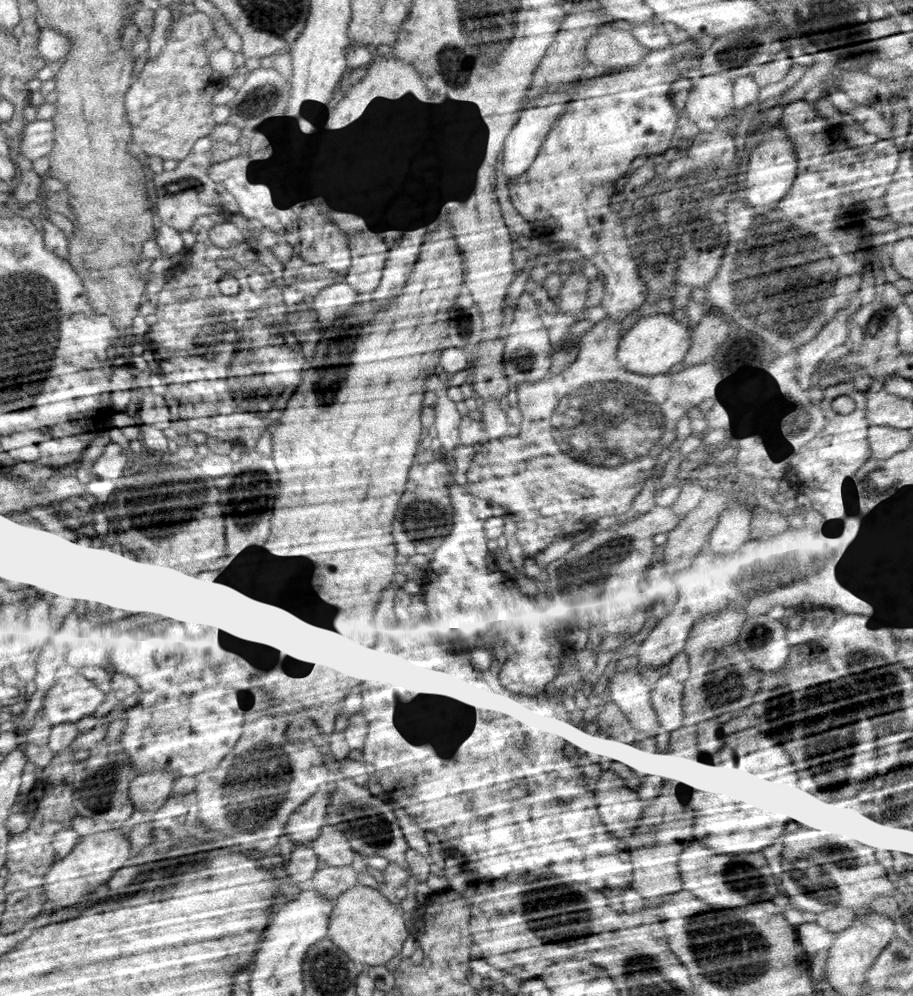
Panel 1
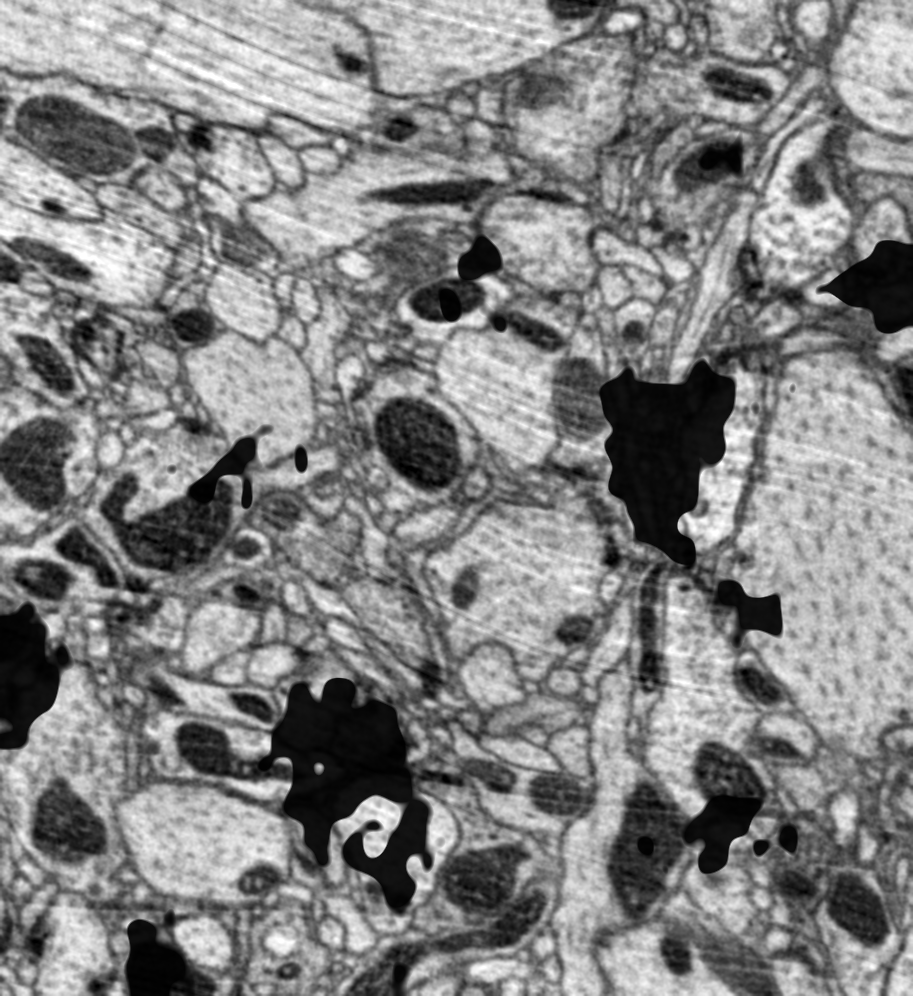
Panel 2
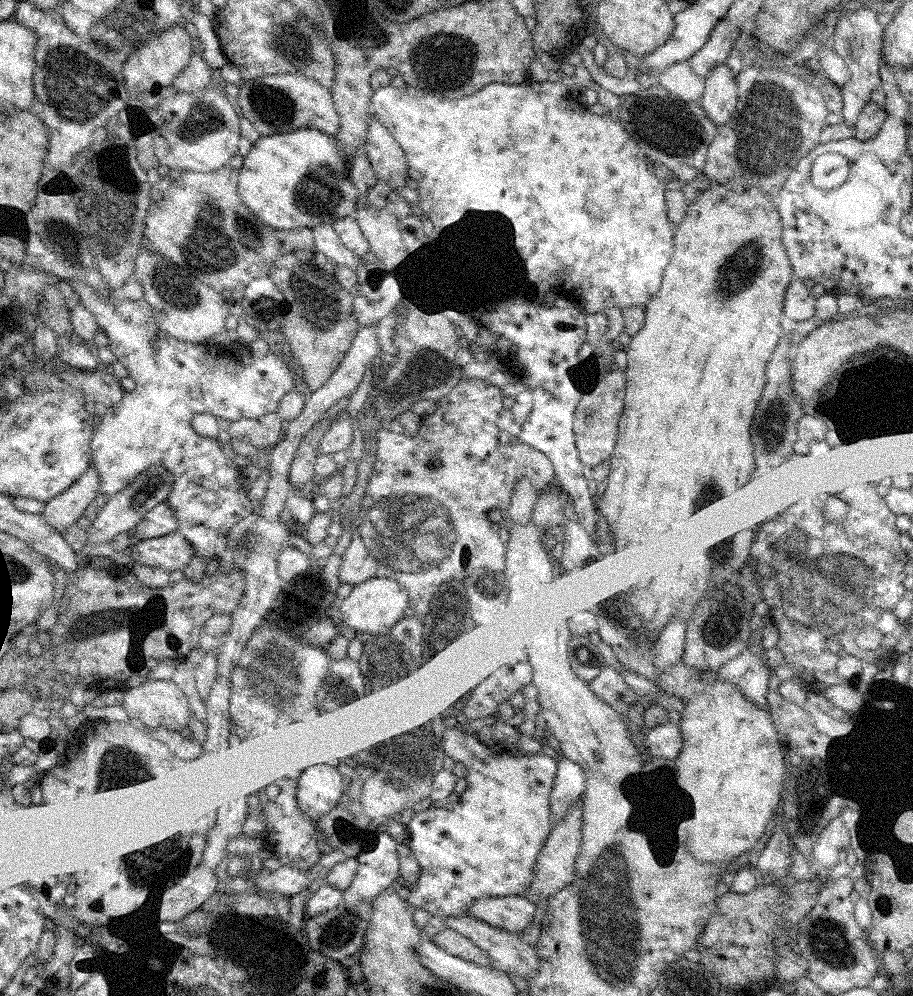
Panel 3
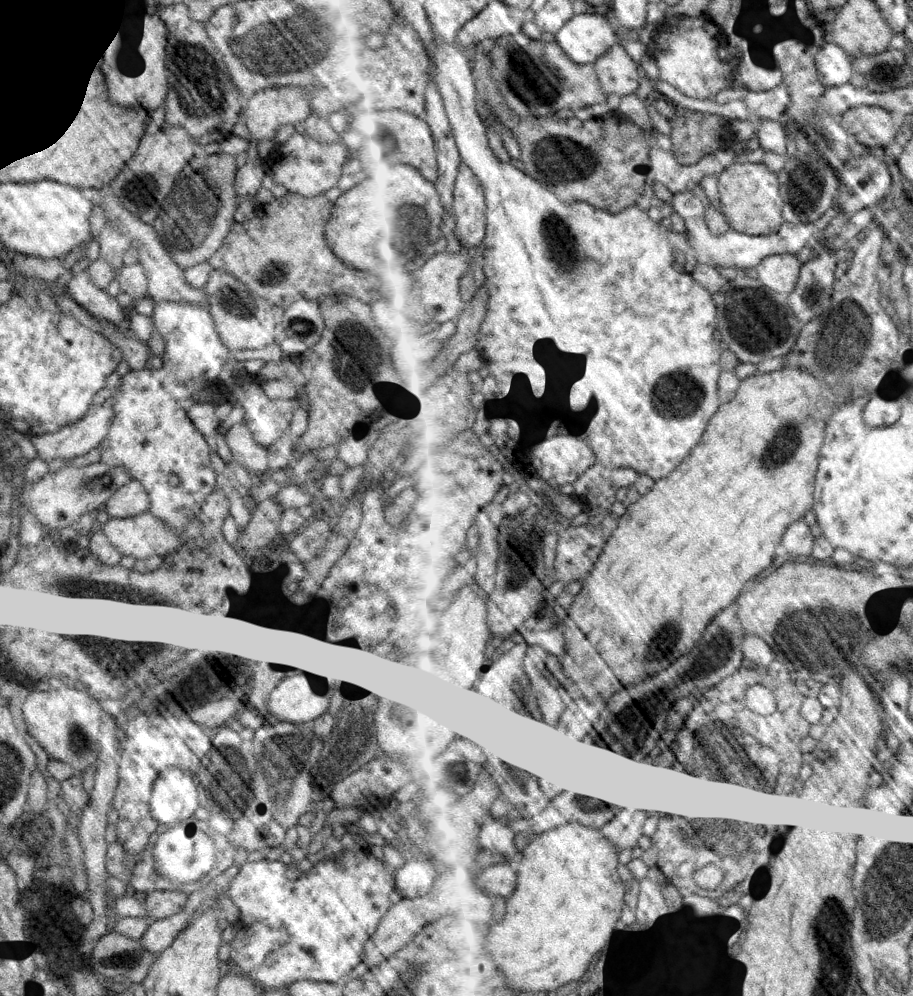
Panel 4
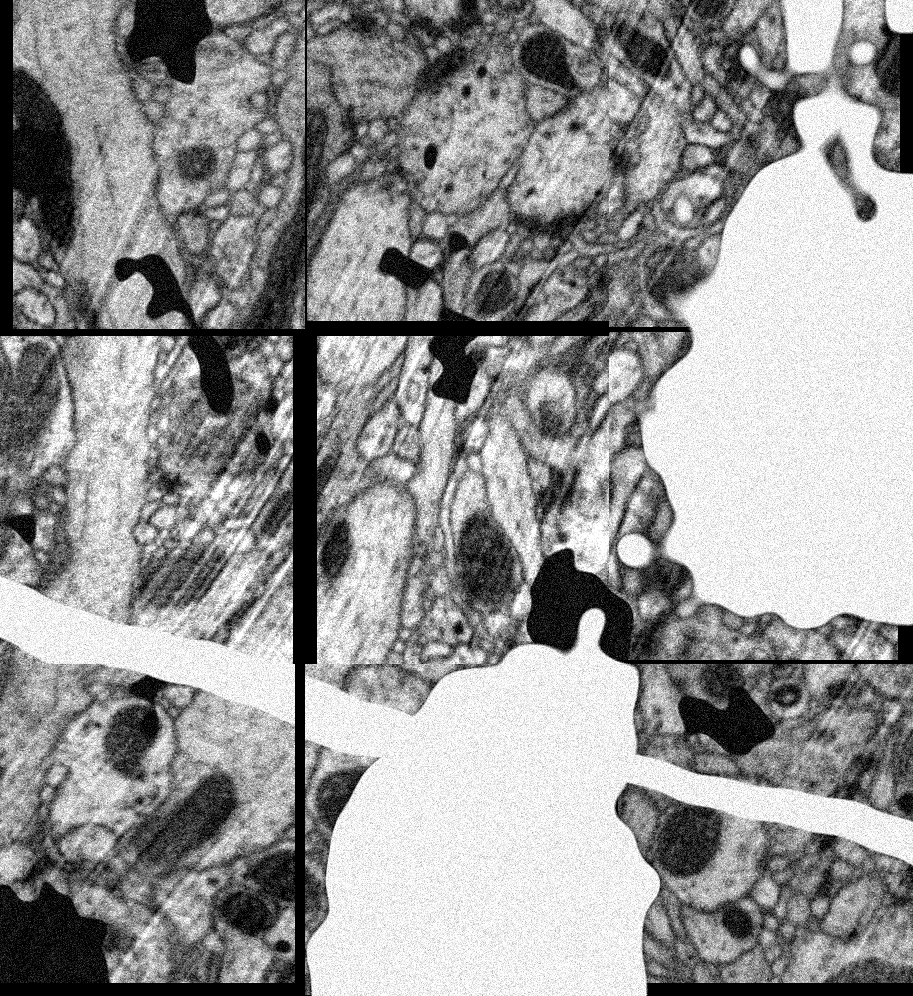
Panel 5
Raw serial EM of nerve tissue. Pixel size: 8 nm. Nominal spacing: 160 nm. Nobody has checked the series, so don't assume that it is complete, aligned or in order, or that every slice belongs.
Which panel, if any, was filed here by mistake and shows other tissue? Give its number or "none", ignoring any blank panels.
2

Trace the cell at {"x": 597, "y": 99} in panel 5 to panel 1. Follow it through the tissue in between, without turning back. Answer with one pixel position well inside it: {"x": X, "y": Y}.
{"x": 609, "y": 120}

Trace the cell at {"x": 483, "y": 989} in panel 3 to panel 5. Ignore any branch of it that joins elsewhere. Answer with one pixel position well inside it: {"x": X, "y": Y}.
{"x": 554, "y": 12}

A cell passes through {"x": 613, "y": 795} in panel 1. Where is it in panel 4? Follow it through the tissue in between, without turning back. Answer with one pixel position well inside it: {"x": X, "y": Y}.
{"x": 471, "y": 222}

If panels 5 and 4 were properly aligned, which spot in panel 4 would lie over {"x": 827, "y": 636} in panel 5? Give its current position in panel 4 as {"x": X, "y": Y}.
{"x": 222, "y": 363}

